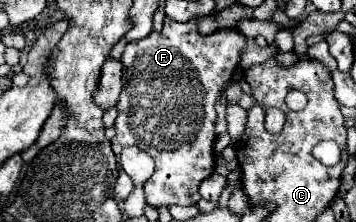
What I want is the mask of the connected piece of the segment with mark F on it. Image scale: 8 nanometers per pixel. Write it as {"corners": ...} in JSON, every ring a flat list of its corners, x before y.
{"corners":[[166,16,160,32,150,32,142,40,134,40,124,50,124,72,122,72,122,94,116,104,118,120,114,124,116,136,112,138,112,150,119,162,124,146,138,146,156,162,156,170,144,184,146,202,150,206,192,206,200,200,198,184,214,172,214,124,216,124,216,100,220,98,222,86,234,76,240,64,240,52,246,46,246,36,236,28,218,28,204,36,198,32,198,18,188,22,176,22]]}

